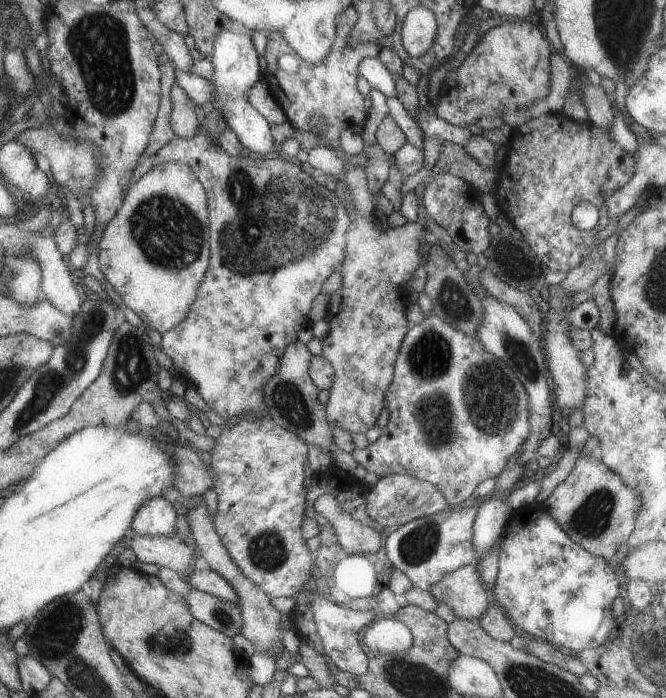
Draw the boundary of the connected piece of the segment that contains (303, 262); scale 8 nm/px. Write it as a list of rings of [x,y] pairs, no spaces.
[[[195,105],[193,110],[197,121],[195,133],[189,137],[173,136],[165,146],[157,150],[153,163],[157,164],[157,162],[165,162],[165,160],[181,162],[199,180],[206,194],[206,204],[209,212],[209,218],[207,218],[209,220],[209,248],[211,250],[205,276],[203,276],[203,280],[201,280],[199,288],[197,288],[197,294],[193,300],[193,304],[189,306],[189,312],[187,312],[185,318],[177,326],[173,326],[171,330],[160,334],[160,348],[170,358],[174,367],[174,374],[177,377],[174,375],[171,375],[171,377],[173,376],[173,379],[182,380],[186,388],[194,389],[203,399],[207,408],[213,410],[213,412],[217,412],[221,418],[224,420],[232,416],[241,418],[244,412],[254,412],[255,415],[251,420],[261,420],[261,418],[265,418],[265,415],[268,414],[265,402],[263,401],[263,384],[275,374],[275,370],[279,366],[279,358],[282,358],[285,346],[288,346],[291,342],[295,342],[297,332],[301,328],[312,326],[312,322],[309,320],[311,302],[321,293],[321,285],[323,282],[340,268],[344,258],[345,232],[348,230],[350,219],[334,190],[327,190],[325,186],[317,184],[301,170],[299,164],[286,162],[285,159],[279,160],[279,158],[251,160],[251,158],[239,155],[228,156],[225,152],[222,152],[217,144],[213,142],[213,138],[209,136],[209,132],[205,128],[201,128],[205,119],[206,109]]]

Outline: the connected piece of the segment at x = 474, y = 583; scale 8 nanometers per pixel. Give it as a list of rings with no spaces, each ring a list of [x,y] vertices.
[[[467,564],[443,576],[428,592],[447,605],[457,620],[478,621],[490,601],[488,590],[479,582],[477,566]]]

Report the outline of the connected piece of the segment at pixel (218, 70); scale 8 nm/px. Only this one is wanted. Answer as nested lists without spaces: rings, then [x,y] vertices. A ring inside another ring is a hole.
[[[234,25],[221,30],[215,36],[215,43],[209,59],[213,65],[213,74],[209,81],[213,86],[216,98],[213,98],[213,104],[210,107],[217,108],[221,112],[221,121],[224,121],[237,136],[243,148],[263,156],[273,149],[273,142],[267,120],[247,102],[247,90],[260,81],[259,71],[262,69],[262,63],[256,55],[251,35],[247,29]]]

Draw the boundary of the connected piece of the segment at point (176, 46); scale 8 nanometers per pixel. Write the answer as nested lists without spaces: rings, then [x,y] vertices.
[[[142,1],[135,2],[137,8],[137,16],[143,22],[143,25],[157,40],[157,49],[162,51],[169,58],[173,70],[179,70],[188,74],[193,74],[193,59],[189,56],[189,50],[185,47],[183,38],[175,34],[171,30],[167,30],[165,26],[161,26],[155,18],[155,14],[151,12],[151,8]]]

